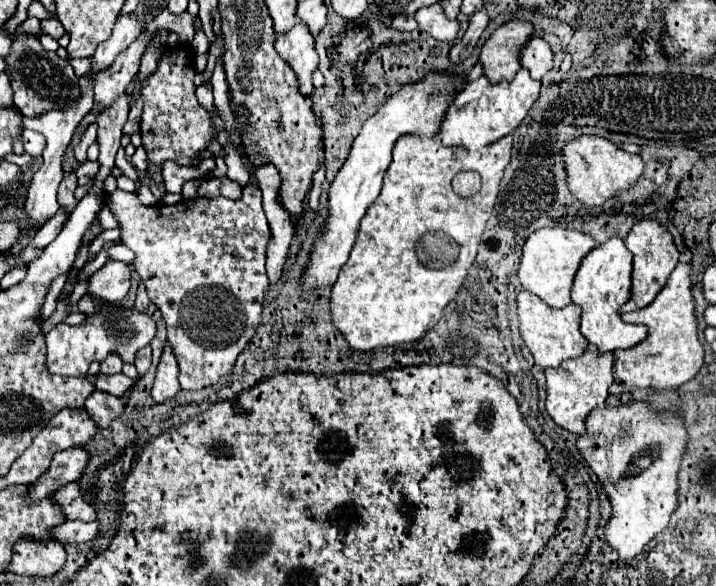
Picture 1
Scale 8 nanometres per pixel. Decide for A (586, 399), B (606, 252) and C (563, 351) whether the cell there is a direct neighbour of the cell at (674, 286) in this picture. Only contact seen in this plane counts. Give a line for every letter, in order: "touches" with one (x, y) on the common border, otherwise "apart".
A: touches (612, 374)
B: touches (632, 323)
C: apart

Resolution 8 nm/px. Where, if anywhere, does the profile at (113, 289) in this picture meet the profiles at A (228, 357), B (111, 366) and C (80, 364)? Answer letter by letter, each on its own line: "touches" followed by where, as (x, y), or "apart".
A: touches (131, 269)
B: apart
C: touches (110, 304)

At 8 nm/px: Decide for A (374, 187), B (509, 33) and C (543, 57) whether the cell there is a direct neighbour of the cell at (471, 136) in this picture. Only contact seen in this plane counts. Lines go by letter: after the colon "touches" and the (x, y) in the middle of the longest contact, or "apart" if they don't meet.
A: touches (448, 107)
B: touches (501, 80)
C: touches (530, 74)

